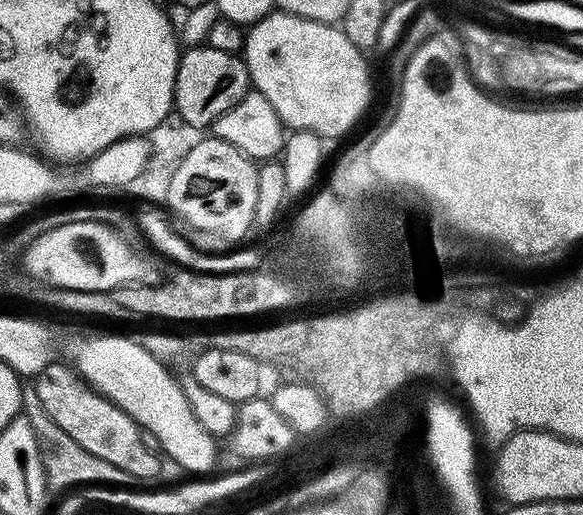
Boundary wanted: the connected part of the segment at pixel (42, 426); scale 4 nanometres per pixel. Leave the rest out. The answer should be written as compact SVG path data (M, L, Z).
M33 385L23 386L21 414L30 422L34 430L42 458L42 468L46 474L46 486L51 492L66 493L71 489L81 488L78 487L81 483L110 483L106 485L114 489L126 489L131 486L131 477L128 473L124 473L124 469L116 469L116 465L111 465L100 457L92 457L88 449L80 449L80 445L76 445L76 441L72 441L72 437L68 437L68 433L64 433L64 429L60 429L60 425L56 425L52 417L48 417Z

